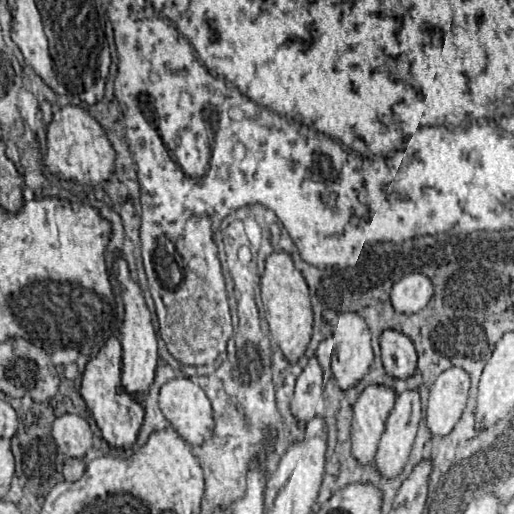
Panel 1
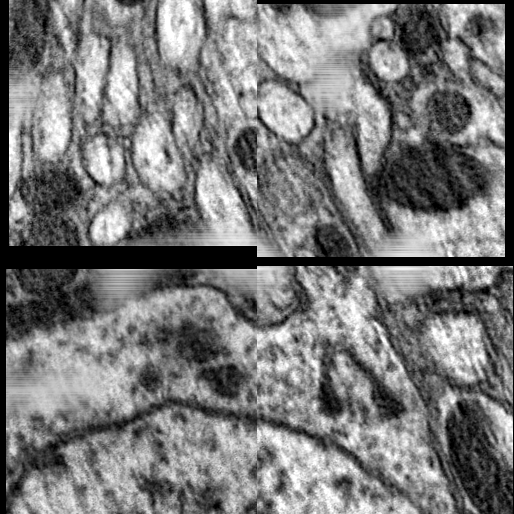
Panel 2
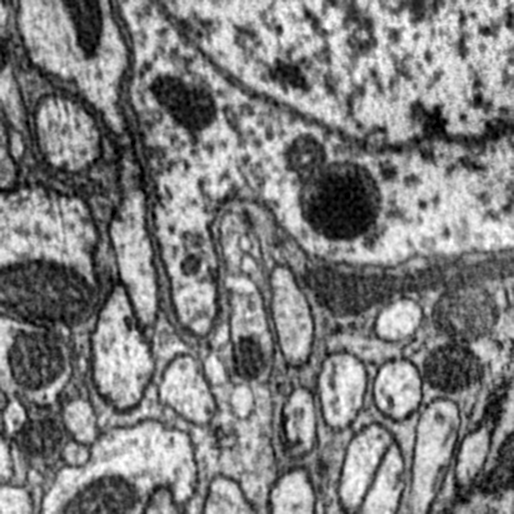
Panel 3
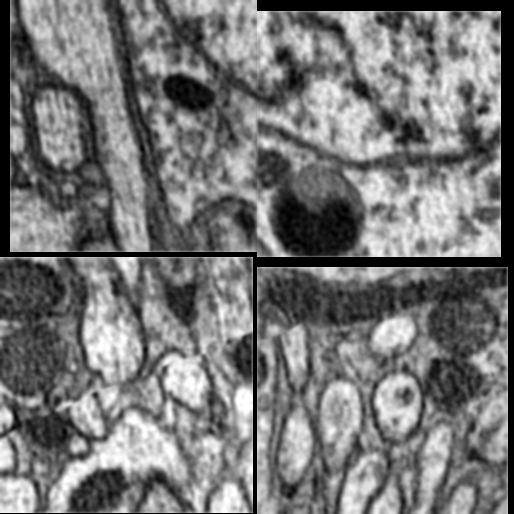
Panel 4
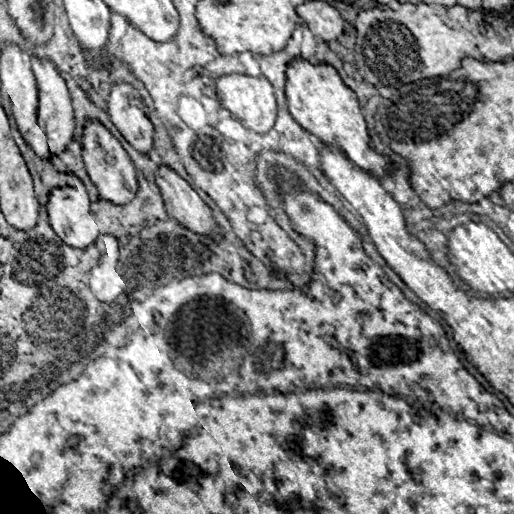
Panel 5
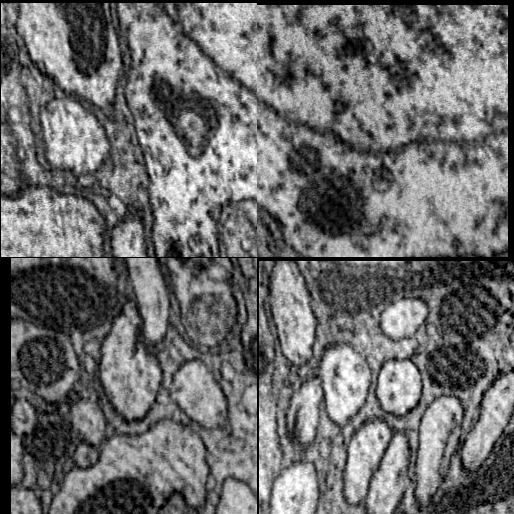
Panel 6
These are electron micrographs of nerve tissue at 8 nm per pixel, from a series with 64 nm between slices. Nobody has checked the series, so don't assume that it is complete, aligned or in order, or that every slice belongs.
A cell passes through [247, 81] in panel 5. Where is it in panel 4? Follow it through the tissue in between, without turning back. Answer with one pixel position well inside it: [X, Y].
[185, 378]

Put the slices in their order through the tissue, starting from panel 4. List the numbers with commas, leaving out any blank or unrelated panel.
4, 5, 3, 6, 2, 1

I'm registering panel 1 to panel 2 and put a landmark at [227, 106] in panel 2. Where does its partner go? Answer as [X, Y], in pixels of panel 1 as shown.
[261, 414]

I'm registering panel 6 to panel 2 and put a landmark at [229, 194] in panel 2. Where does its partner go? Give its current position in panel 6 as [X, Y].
[282, 318]

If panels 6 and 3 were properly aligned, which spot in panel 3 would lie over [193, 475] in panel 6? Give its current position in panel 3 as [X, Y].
[183, 474]

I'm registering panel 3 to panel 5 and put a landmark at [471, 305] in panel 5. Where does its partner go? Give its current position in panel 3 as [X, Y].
[95, 98]

